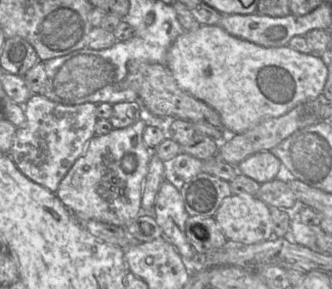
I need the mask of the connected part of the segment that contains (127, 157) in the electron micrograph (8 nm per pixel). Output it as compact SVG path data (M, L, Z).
M140 119L122 129L112 129L103 136L94 136L83 154L75 161L67 175L60 182L56 196L77 220L97 220L115 226L125 226L140 215L143 186L148 173L151 150L143 142L143 131L147 123Z

